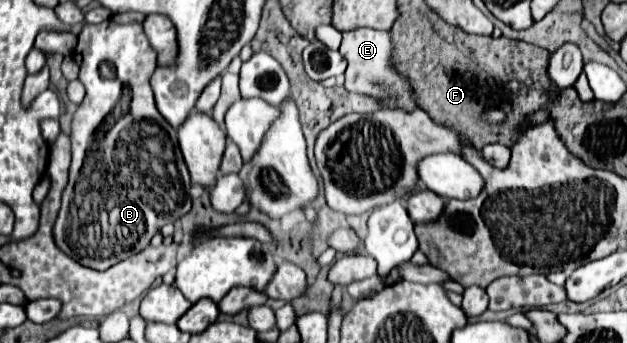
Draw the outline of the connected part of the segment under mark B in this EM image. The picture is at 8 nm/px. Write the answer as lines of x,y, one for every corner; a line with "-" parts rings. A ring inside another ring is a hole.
105,20
101,24
85,24
83,32
79,34
79,42
77,42
73,58
79,64
79,80
85,86
85,98
79,104
79,108
73,114
73,120
71,120
71,134
69,134
69,138
71,138
71,168
69,168
69,182
67,182
65,192
61,196
59,216
57,216
55,224
53,224
53,240
55,240
57,248
61,248
61,252
71,256
79,264
83,264
87,268
93,268
93,270
107,270
113,264
117,264
117,262
121,262
121,260
141,252
151,242
151,238
167,222
175,222
175,220
179,220
181,216
185,216
191,210
191,196
189,196
191,182
189,182
189,172
187,172
187,166
185,166
185,162
181,158
181,150
179,150
179,144
177,144
177,132
167,124
167,120
155,108
155,100
153,100
153,92
151,92
151,86
149,86
149,78
151,78
153,70
157,68
157,56
155,56
155,50
151,48
151,44
149,44
149,40
147,40
147,36
143,32
143,26
135,24
135,22
133,24
115,24
113,20

